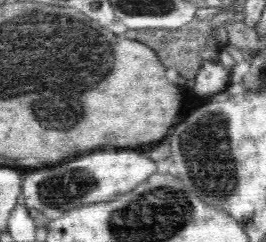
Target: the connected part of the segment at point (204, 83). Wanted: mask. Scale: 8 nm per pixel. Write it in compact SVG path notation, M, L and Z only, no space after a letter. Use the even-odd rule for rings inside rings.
M206 60L194 78L196 95L220 98L226 95L226 89L231 84L231 70L226 69L222 62Z

